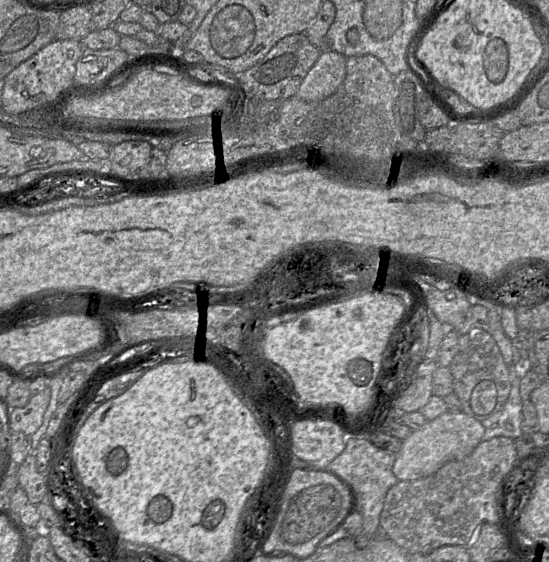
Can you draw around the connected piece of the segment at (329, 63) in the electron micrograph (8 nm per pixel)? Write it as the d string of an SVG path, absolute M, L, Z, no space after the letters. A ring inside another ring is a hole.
M331 49L321 50L295 96L307 102L319 102L333 95L345 79L346 60L347 57Z

